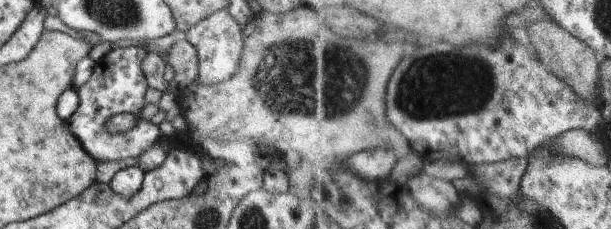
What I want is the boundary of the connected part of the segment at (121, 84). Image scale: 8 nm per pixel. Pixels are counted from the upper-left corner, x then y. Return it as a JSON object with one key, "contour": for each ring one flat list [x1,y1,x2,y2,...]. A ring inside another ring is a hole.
{"contour":[[142,47,114,48,95,63,90,80,76,89,79,96,78,108,66,123,96,163,138,158,144,150,152,148,162,137,156,124,142,118,144,95,149,87,142,71,144,58,146,50],[118,114,134,114,136,126,124,134,112,134,106,128,106,122]]}

